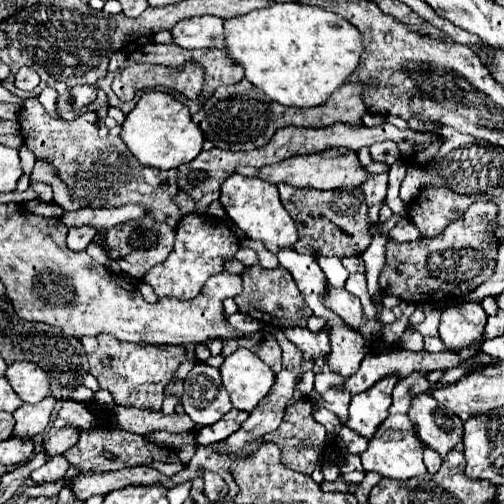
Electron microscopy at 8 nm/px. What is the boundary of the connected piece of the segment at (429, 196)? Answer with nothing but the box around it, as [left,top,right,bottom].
[408,189,472,237]

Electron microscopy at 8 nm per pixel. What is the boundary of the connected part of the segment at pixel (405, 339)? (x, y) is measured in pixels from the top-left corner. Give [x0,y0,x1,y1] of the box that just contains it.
[401,327,422,351]

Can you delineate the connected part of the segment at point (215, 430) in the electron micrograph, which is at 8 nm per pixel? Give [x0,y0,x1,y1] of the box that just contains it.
[196,419,240,445]

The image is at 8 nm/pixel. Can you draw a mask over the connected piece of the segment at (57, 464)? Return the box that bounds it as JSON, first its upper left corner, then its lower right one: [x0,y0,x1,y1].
[30,455,70,485]

